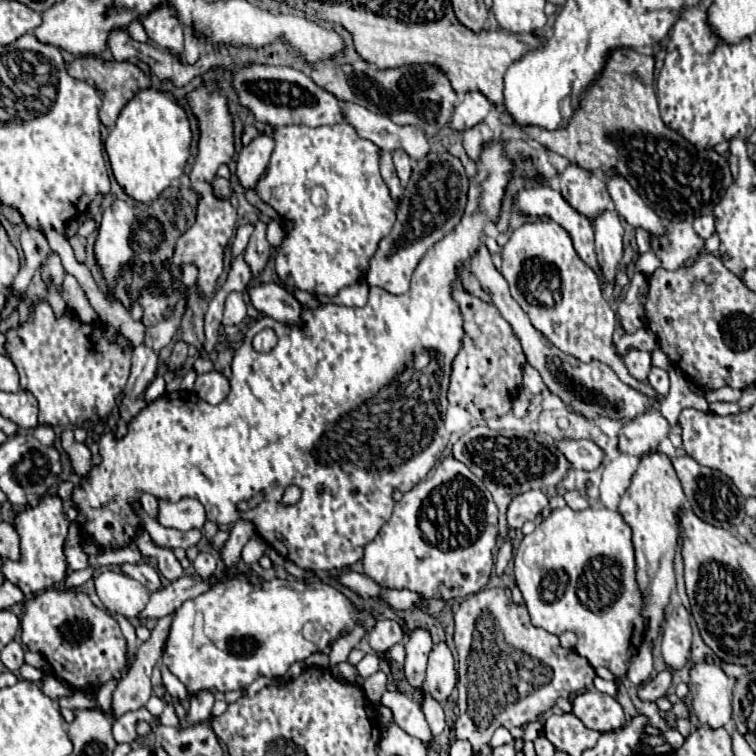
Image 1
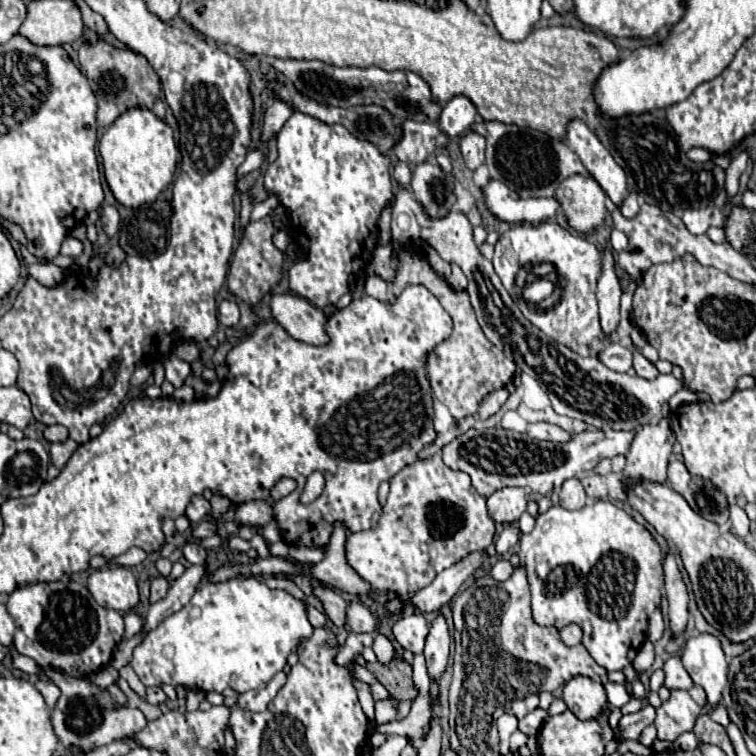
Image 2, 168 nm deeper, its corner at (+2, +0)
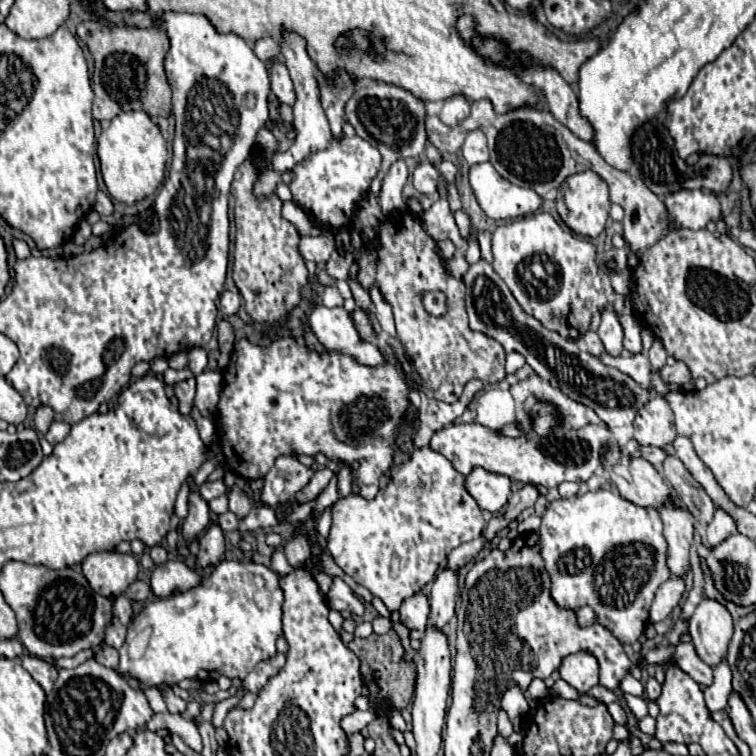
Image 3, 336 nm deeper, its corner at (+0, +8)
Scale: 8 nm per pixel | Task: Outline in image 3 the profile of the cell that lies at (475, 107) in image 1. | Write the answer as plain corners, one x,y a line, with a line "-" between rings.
451,97
451,99
447,99
443,103
441,115
439,115
439,119
445,125
449,125
449,127
459,125
467,117
469,117
469,101
465,97

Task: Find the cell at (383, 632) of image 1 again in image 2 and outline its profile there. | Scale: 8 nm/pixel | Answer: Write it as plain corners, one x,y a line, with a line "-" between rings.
351,601
347,607
347,623
355,633
377,633
381,617
359,601

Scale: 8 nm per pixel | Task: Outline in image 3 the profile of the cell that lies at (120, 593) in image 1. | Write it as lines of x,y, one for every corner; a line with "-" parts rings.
97,551
89,553
83,563
83,575
91,589
107,599
115,599
137,579
139,563
131,553

